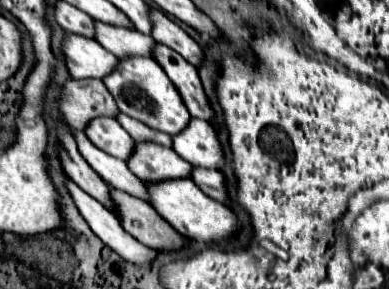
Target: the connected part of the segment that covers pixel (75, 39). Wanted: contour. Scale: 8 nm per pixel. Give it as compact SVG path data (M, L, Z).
M67 33L63 53L73 79L103 79L119 65L119 59L113 53L107 53L95 39L73 33Z

